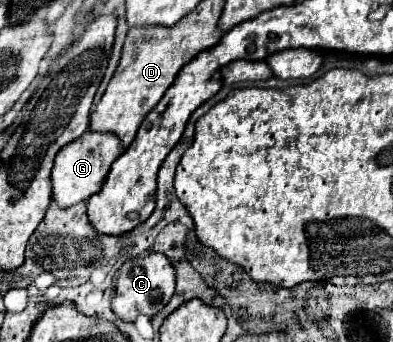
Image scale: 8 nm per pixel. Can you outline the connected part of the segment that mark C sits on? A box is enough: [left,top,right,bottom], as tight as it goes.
[112,252,174,322]

